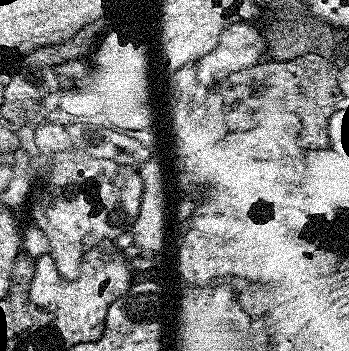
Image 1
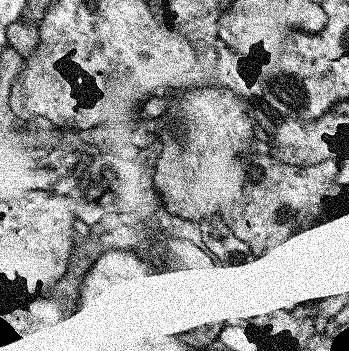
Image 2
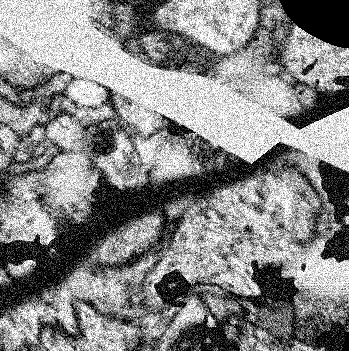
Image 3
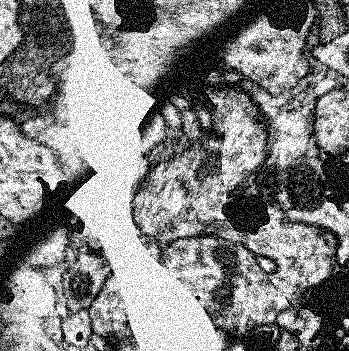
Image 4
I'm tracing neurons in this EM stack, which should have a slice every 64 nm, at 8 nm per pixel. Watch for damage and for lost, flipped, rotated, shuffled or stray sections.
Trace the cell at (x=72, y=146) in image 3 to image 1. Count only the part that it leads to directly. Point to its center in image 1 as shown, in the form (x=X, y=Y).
(x=52, y=139)

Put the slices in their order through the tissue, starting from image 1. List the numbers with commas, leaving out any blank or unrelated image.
1, 2, 4, 3

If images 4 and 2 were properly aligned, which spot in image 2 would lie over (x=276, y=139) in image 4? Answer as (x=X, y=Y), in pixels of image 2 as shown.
(x=234, y=81)

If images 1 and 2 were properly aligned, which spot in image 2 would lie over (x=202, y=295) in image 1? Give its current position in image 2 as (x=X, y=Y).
(x=188, y=30)

